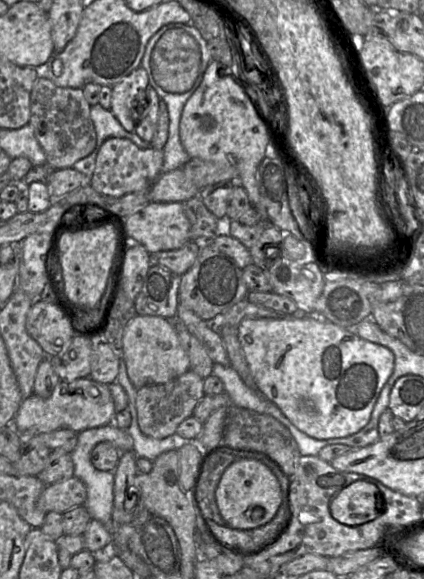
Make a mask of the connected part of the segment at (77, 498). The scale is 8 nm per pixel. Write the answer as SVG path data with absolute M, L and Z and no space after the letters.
M75 476L46 485L38 499L38 508L44 512L64 512L84 505L87 498L85 484Z

